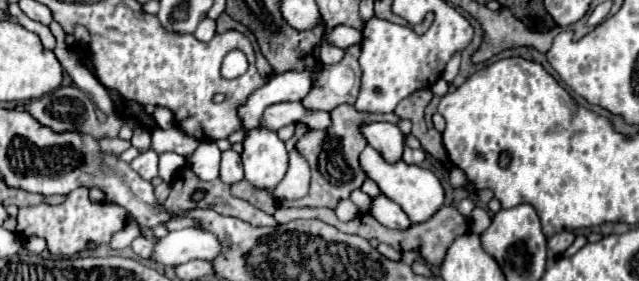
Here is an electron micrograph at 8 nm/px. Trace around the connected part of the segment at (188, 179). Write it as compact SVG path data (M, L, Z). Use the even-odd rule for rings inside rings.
M185 166L171 182L171 192L169 192L169 198L165 200L165 208L169 208L171 214L179 214L179 212L185 212L185 210L191 210L191 208L211 208L215 212L219 212L221 216L235 216L235 218L241 218L245 222L249 222L251 226L277 226L275 218L261 212L259 208L251 206L249 202L241 200L241 198L233 198L231 192L229 192L229 186L221 180L213 180L213 182L203 182L195 176L195 172Z

